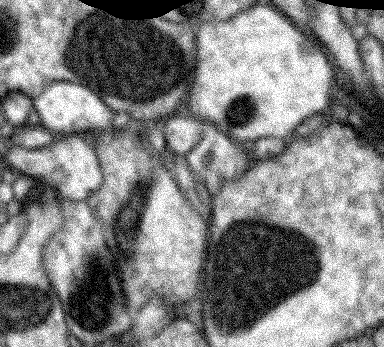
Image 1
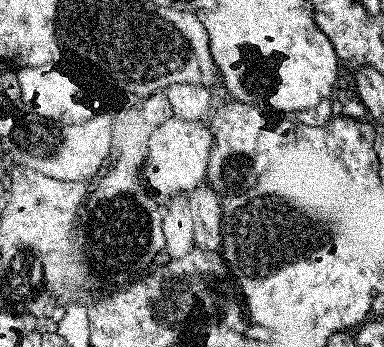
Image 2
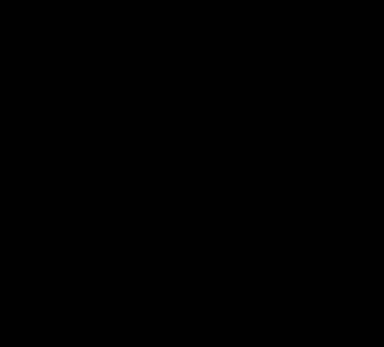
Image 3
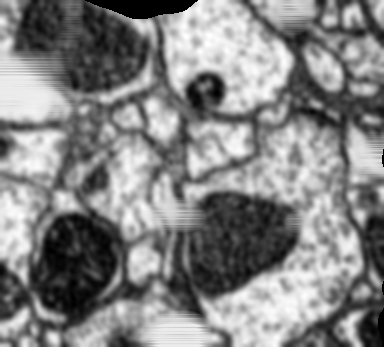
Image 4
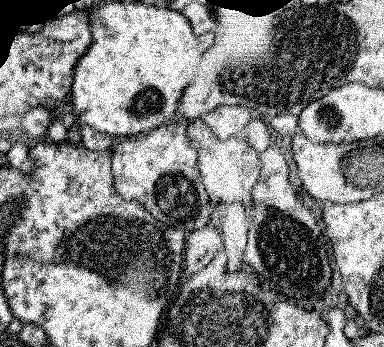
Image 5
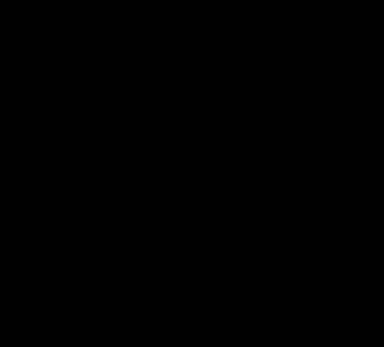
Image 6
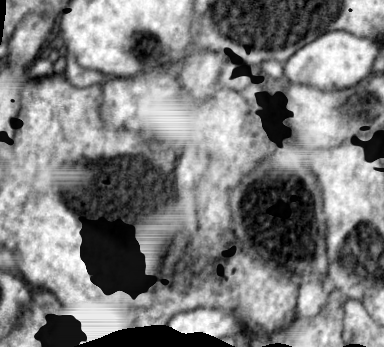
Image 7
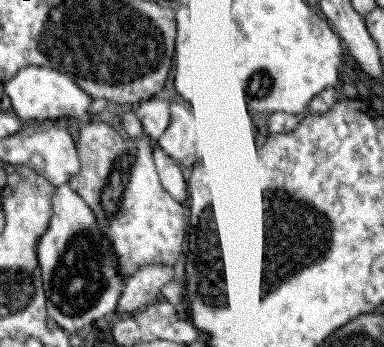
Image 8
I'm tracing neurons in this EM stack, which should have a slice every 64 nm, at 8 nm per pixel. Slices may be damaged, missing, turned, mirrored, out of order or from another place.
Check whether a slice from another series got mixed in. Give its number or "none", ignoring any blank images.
none

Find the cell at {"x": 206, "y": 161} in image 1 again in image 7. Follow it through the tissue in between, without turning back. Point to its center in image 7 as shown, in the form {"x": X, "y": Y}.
{"x": 200, "y": 74}

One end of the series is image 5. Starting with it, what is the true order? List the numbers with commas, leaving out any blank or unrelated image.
5, 2, 7, 4, 8, 1

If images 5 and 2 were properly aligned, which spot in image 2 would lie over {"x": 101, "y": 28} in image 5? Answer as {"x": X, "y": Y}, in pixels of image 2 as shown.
{"x": 309, "y": 3}

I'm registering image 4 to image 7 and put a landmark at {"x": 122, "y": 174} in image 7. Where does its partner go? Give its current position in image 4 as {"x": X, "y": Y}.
{"x": 236, "y": 214}

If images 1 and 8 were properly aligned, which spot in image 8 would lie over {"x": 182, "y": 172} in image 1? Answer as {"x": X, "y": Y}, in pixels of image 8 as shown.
{"x": 157, "y": 154}

